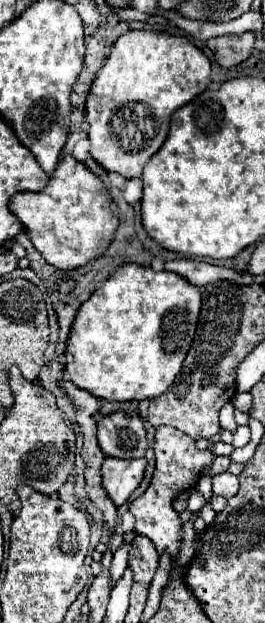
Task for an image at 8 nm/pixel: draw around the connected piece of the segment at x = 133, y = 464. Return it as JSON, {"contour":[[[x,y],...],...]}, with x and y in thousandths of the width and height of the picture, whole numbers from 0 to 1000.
{"contour":[[[408,732],[385,742],[385,780],[438,812],[460,812],[521,783],[543,764],[551,735],[445,738]]]}

